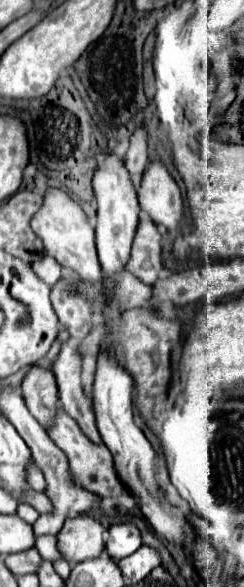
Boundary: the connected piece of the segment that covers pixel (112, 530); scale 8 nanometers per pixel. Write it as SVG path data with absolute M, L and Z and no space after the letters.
M115 524L109 526L105 536L105 552L109 558L119 562L121 558L133 554L141 548L141 534L135 524Z

